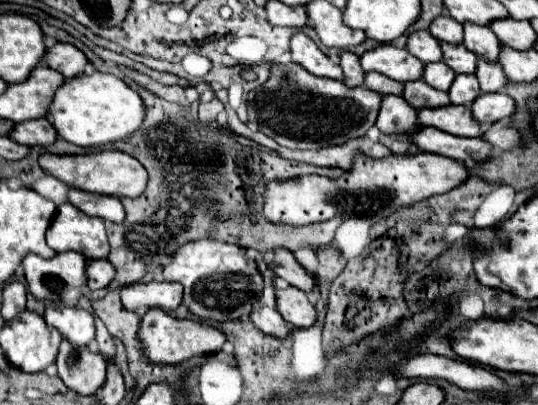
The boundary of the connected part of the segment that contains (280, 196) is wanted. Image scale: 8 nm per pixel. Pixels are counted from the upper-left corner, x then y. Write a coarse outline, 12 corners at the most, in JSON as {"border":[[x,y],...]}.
{"border":[[355,152],[341,178],[307,174],[263,188],[265,218],[305,226],[377,224],[459,186],[439,154]]}

